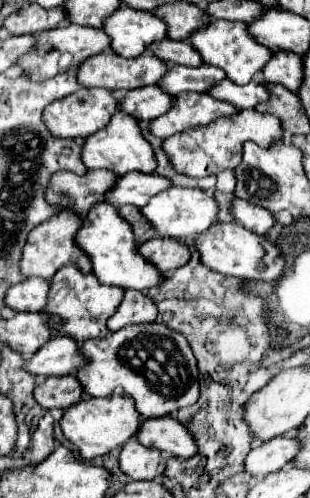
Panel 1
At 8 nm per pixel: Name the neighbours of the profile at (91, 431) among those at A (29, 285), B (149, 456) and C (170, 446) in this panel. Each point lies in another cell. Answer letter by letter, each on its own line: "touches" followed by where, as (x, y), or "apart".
A: apart
B: touches (125, 443)
C: touches (139, 428)

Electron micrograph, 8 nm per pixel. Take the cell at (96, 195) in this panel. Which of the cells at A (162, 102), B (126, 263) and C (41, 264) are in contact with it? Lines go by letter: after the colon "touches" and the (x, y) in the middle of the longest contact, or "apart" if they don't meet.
A: apart
B: touches (94, 207)
C: touches (73, 212)

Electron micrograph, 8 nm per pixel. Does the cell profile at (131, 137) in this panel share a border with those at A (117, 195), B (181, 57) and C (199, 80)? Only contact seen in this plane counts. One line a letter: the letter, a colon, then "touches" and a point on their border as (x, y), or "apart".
A: touches (136, 171)
B: apart
C: apart

